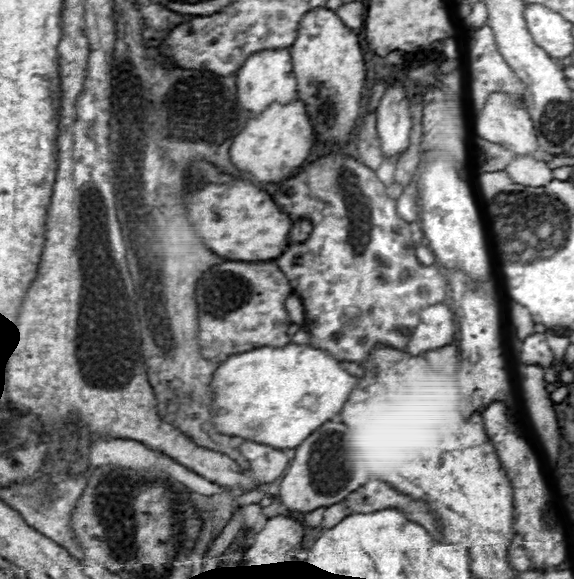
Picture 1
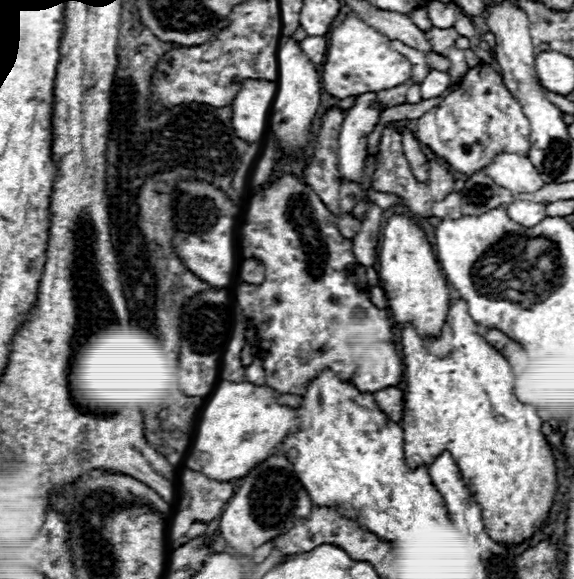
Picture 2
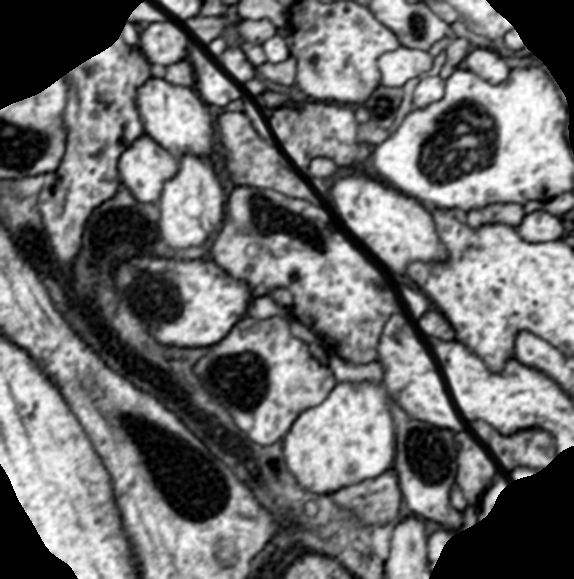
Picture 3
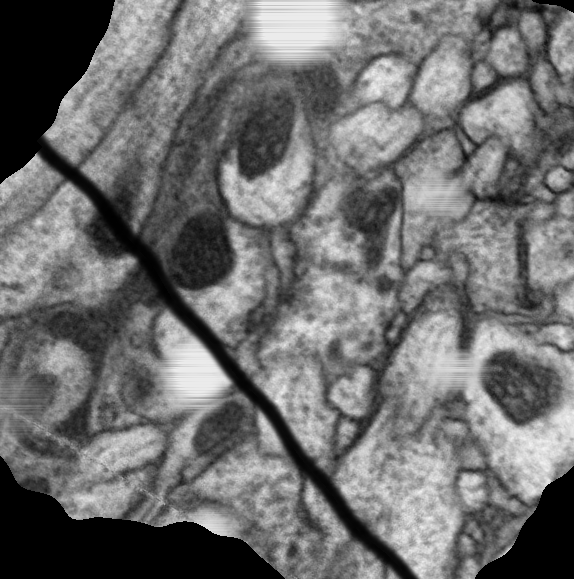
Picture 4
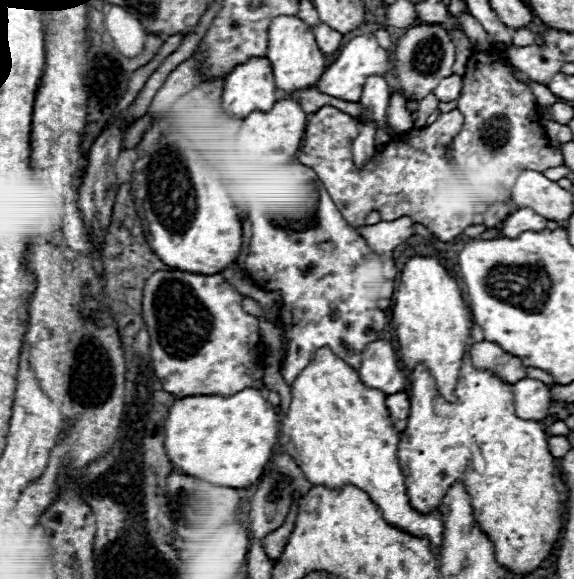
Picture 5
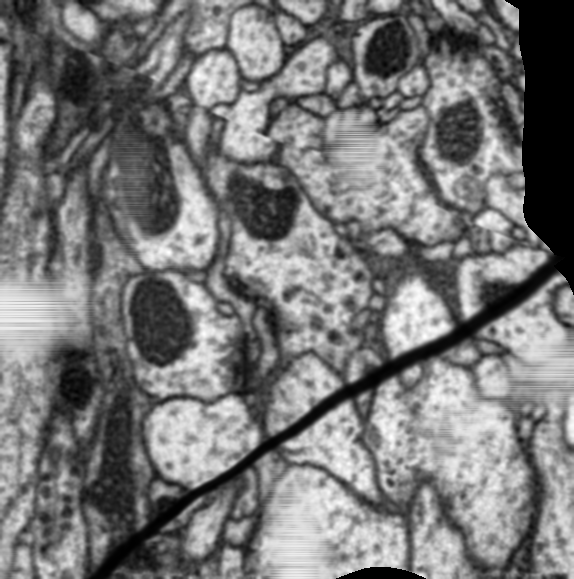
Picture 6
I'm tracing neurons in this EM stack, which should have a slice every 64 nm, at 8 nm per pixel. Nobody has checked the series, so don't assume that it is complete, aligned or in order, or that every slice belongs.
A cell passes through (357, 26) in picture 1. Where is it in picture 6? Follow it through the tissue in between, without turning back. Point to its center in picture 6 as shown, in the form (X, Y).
(291, 31)

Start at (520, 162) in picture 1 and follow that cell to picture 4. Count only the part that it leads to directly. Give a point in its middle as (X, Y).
(561, 335)

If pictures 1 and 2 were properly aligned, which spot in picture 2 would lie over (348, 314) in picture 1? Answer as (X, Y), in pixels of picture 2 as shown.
(301, 350)

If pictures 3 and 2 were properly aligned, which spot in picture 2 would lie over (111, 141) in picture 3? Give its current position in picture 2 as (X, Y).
(245, 59)

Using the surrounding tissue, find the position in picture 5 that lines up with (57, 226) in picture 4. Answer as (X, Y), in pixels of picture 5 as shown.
(36, 411)

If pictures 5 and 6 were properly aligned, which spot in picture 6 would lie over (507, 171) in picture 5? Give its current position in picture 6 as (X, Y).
(473, 169)

